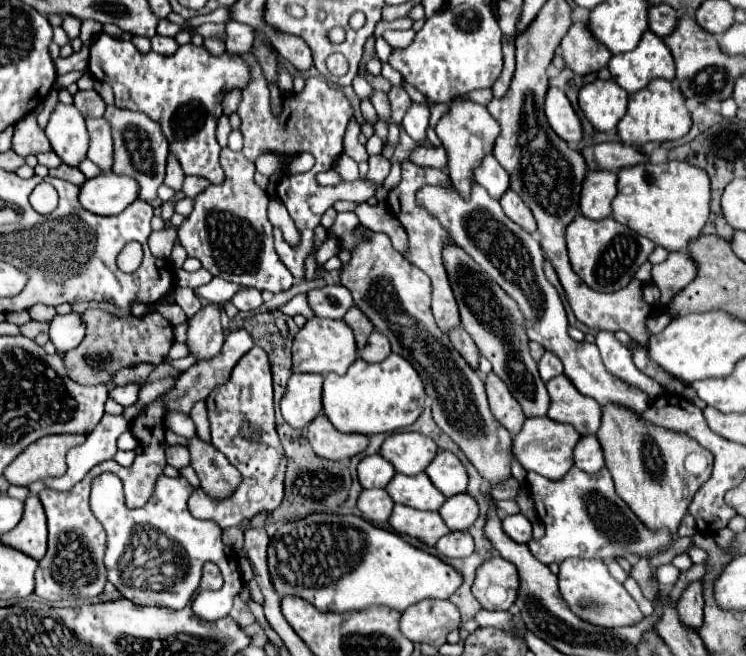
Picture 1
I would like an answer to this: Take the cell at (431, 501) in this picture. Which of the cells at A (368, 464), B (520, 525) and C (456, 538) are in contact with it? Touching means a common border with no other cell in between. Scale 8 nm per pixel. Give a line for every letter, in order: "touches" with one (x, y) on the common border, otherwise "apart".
A: touches (390, 480)
B: apart
C: apart

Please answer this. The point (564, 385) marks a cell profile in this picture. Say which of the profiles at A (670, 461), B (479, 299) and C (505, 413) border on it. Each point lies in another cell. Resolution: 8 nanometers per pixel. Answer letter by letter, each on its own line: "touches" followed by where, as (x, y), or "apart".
A: touches (600, 420)
B: touches (548, 398)
C: apart

